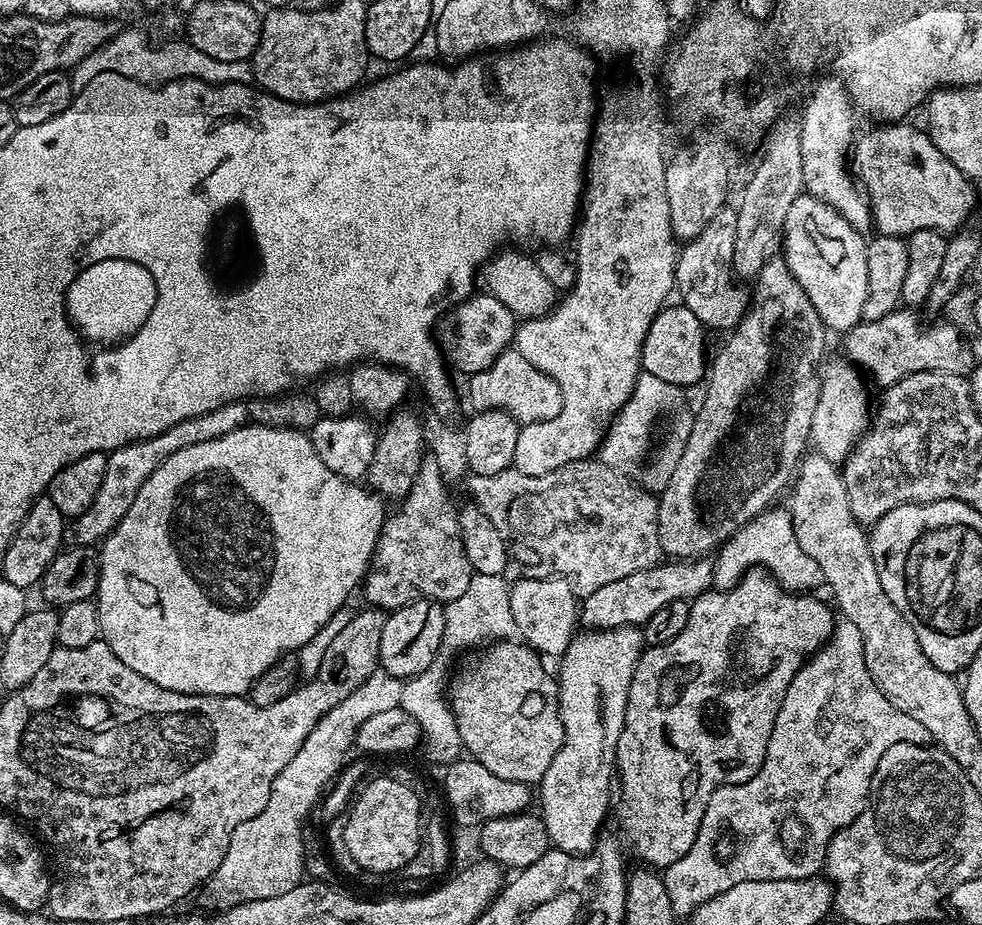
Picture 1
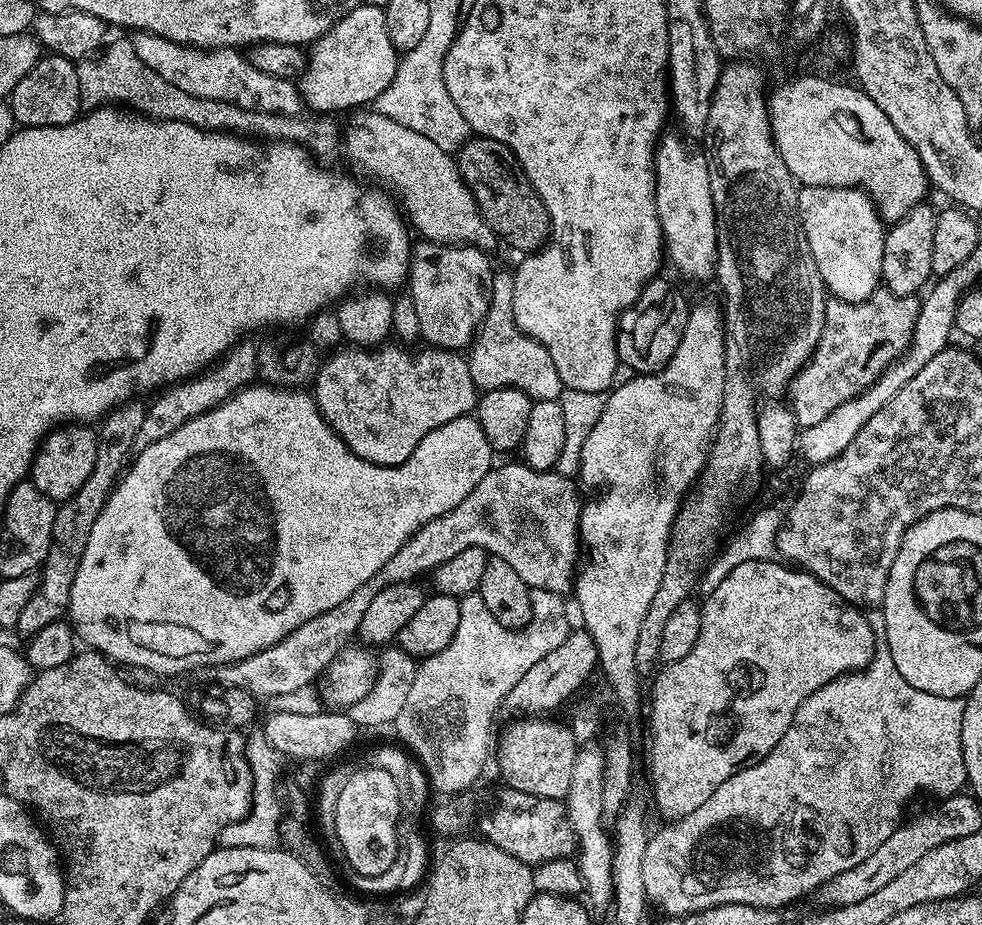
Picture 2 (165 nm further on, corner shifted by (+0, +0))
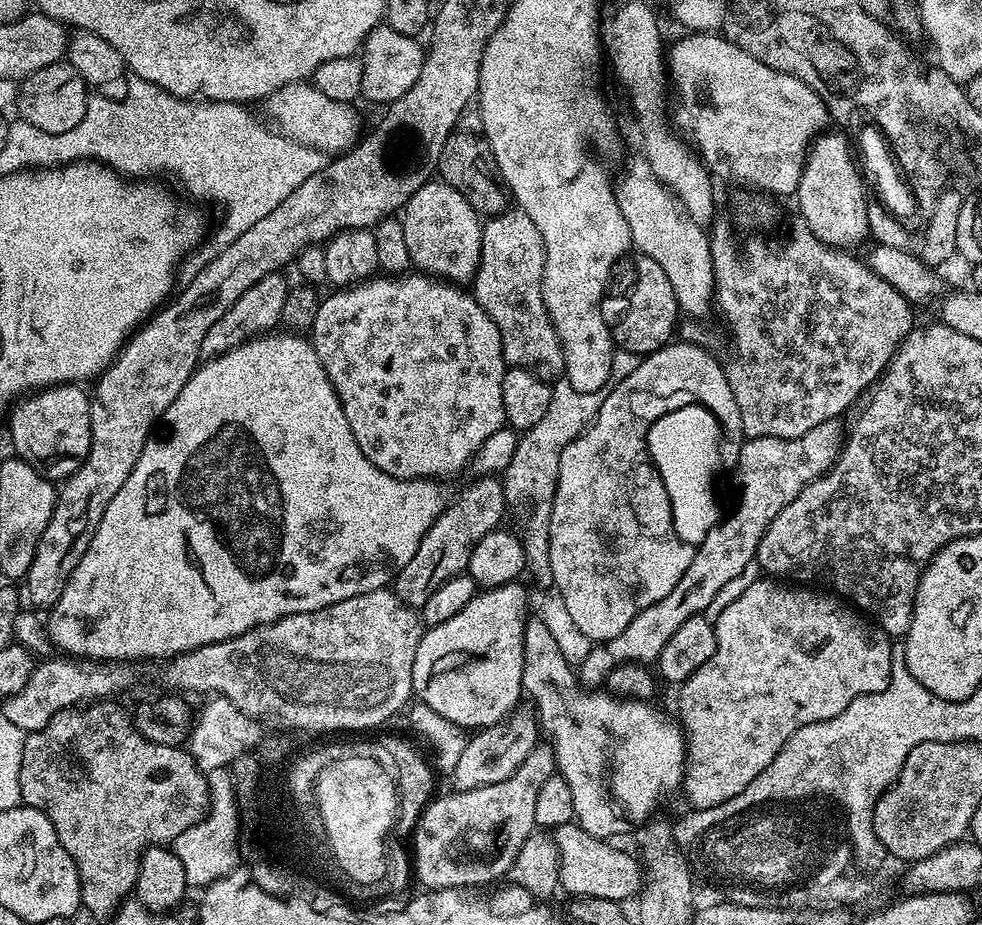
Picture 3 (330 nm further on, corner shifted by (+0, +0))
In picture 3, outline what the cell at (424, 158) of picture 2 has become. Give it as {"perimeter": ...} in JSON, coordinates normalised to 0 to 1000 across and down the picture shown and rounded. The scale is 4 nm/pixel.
{"perimeter":[[[314,89],[292,91],[287,96],[274,109],[274,120],[288,135],[288,146],[294,151],[331,166],[349,166],[363,159],[369,142],[367,125],[358,112],[340,110],[340,106],[332,106]]]}

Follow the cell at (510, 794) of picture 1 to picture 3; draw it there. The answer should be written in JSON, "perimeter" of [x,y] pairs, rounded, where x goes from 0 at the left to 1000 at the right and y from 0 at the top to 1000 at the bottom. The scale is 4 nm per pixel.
{"perimeter":[[[584,889],[574,891],[571,895],[565,896],[564,907],[566,918],[570,924],[570,960],[579,964],[582,971],[617,971],[618,973],[630,973],[638,975],[644,968],[647,970],[654,960],[654,935],[647,924],[634,921],[631,917],[626,917],[626,911],[610,904],[597,902],[590,891]]]}

